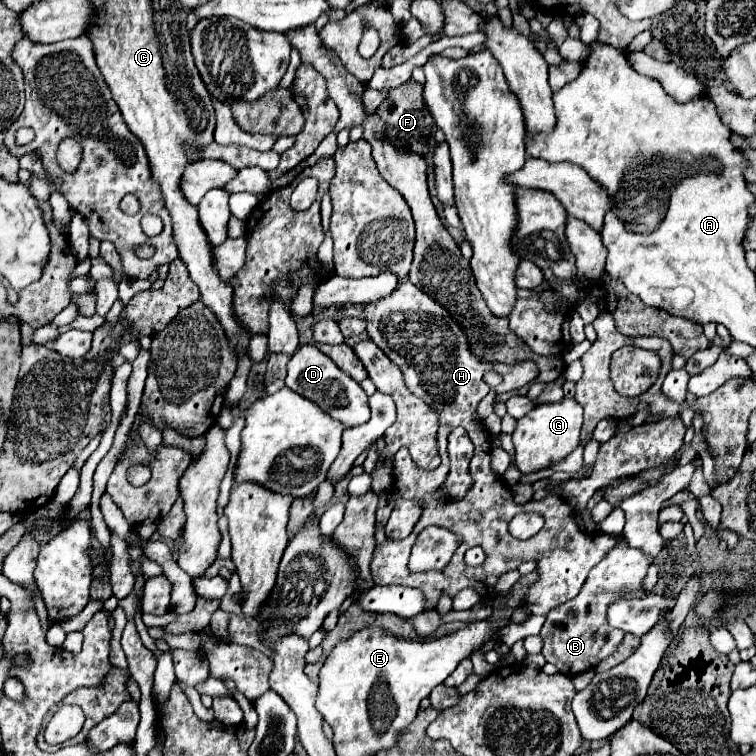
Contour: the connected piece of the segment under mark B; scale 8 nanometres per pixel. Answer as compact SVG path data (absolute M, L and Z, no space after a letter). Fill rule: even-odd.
M617 542L587 576L587 582L577 598L553 608L547 614L547 620L541 630L543 638L543 656L547 662L555 664L563 674L577 676L585 670L593 670L601 660L611 656L621 644L625 632L615 630L607 624L607 606L621 598L623 592L641 590L641 582L647 574L647 568L653 564L653 558L647 558L643 550L627 546L627 542Z

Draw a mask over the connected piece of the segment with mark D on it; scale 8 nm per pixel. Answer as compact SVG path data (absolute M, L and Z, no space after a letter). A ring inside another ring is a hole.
M299 346L299 350L293 354L293 358L287 364L287 378L285 384L301 394L303 398L315 402L319 408L323 408L323 412L327 412L331 418L343 422L343 428L351 428L351 426L359 426L365 424L369 420L369 404L367 404L367 394L363 392L363 388L351 380L347 374L343 374L333 360L329 360L323 352L319 352L315 346Z

